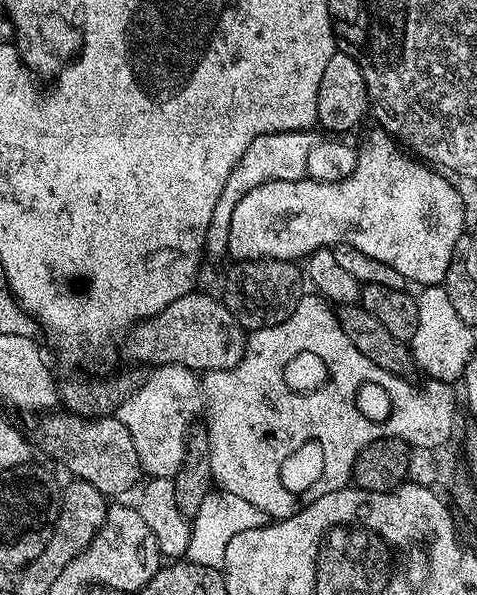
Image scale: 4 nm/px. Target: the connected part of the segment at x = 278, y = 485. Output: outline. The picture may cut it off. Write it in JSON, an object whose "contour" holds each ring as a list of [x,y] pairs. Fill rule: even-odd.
{"contour":[[[312,294],[302,295],[301,300],[298,301],[295,310],[285,319],[285,328],[281,328],[281,332],[268,332],[265,328],[265,336],[273,336],[273,344],[269,344],[269,340],[247,340],[247,347],[244,349],[244,353],[249,356],[249,364],[244,364],[243,361],[237,363],[233,368],[233,412],[217,412],[217,452],[211,452],[211,474],[213,475],[213,483],[218,489],[223,491],[230,491],[231,494],[237,494],[240,498],[251,502],[252,505],[257,506],[260,510],[265,511],[269,517],[273,520],[286,520],[289,516],[295,515],[297,512],[301,512],[308,506],[311,502],[315,502],[319,498],[323,498],[321,492],[321,484],[315,484],[311,488],[311,492],[301,492],[301,494],[291,494],[289,486],[285,490],[285,476],[279,476],[281,472],[281,462],[285,460],[286,453],[293,452],[293,449],[297,448],[303,440],[311,438],[311,436],[321,436],[321,442],[323,442],[323,452],[325,452],[325,464],[329,466],[331,470],[331,462],[335,464],[337,460],[337,478],[331,478],[331,486],[338,484],[340,488],[346,487],[350,483],[351,477],[353,475],[353,467],[355,466],[355,458],[359,458],[359,454],[364,448],[366,448],[371,442],[375,442],[379,438],[384,436],[400,436],[402,440],[406,440],[409,445],[414,448],[432,448],[434,450],[440,449],[440,444],[445,444],[449,440],[449,435],[453,432],[453,388],[449,386],[442,387],[441,390],[441,412],[433,412],[433,404],[428,400],[427,397],[421,396],[421,392],[417,388],[412,388],[408,383],[410,382],[404,376],[396,376],[391,374],[387,370],[383,370],[379,366],[375,366],[375,362],[371,362],[371,358],[367,358],[363,354],[359,354],[359,350],[355,348],[355,342],[351,342],[351,338],[347,338],[347,334],[343,332],[343,326],[339,326],[337,321],[337,313],[331,307],[328,300],[322,298],[320,295]],[[301,348],[309,348],[309,352],[321,352],[321,356],[325,356],[325,360],[328,360],[330,371],[334,372],[332,377],[333,385],[329,385],[326,388],[325,392],[317,392],[317,396],[289,396],[289,392],[285,392],[285,384],[281,384],[281,364],[285,364],[285,356],[293,356],[293,352],[301,352]],[[364,380],[377,380],[381,384],[385,384],[385,388],[395,394],[393,396],[393,402],[395,402],[395,396],[397,396],[397,420],[393,418],[389,422],[389,426],[375,426],[373,423],[369,423],[368,420],[365,420],[361,416],[360,412],[357,412],[357,409],[354,408],[352,402],[353,389],[357,388],[357,384],[364,383]]]}

